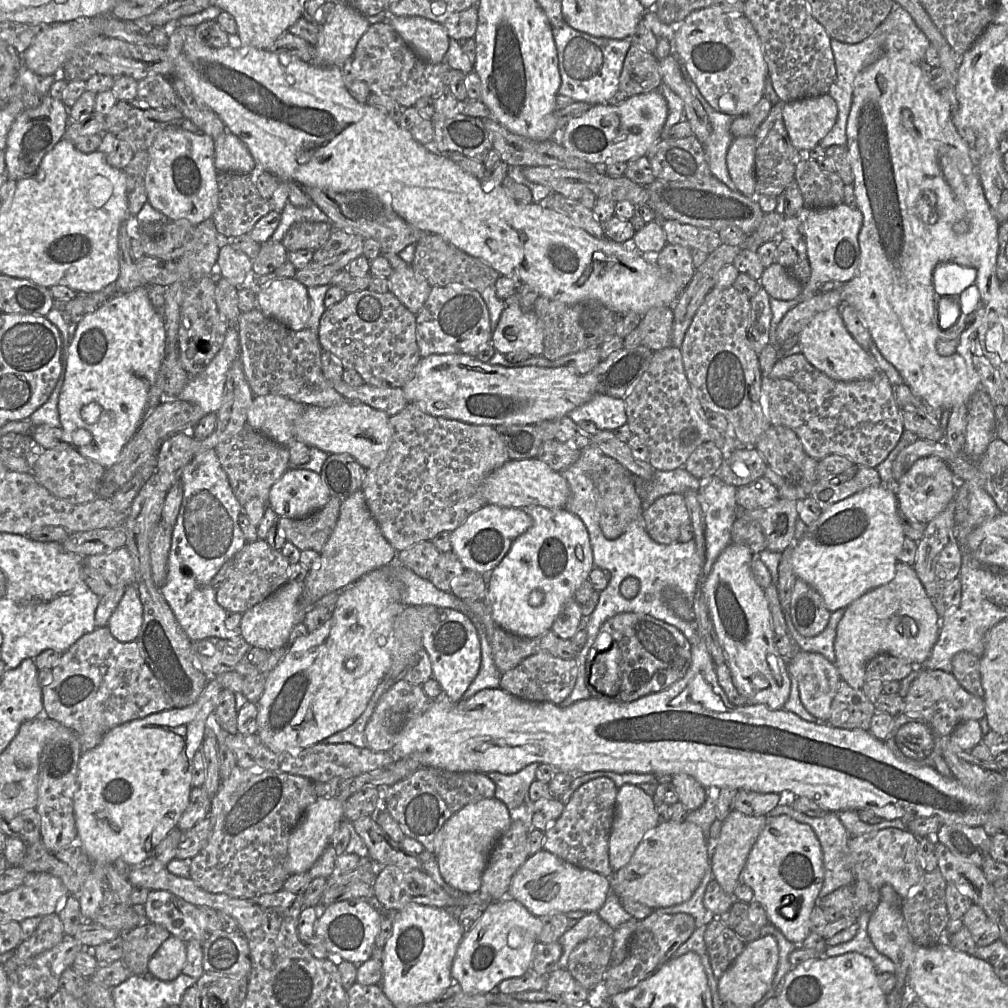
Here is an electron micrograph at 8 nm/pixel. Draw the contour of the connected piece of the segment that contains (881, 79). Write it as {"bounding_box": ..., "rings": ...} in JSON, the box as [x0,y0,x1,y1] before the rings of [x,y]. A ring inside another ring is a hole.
{"bounding_box":[840,54,1001,410],"rings":[[[884,54],[874,64],[872,64],[871,66],[864,69],[856,77],[856,79],[854,81],[851,110],[850,110],[848,121],[847,121],[846,135],[847,135],[846,146],[848,148],[850,165],[851,165],[853,177],[854,177],[853,188],[854,188],[855,196],[856,196],[856,205],[857,205],[857,208],[860,210],[860,212],[863,215],[863,223],[862,223],[862,227],[861,227],[861,230],[860,230],[859,236],[858,236],[859,248],[860,248],[859,267],[858,267],[856,276],[851,281],[849,281],[843,285],[840,285],[841,286],[840,291],[841,291],[842,304],[850,304],[858,310],[858,312],[861,315],[861,319],[863,320],[864,324],[868,328],[868,330],[871,334],[872,340],[875,343],[876,347],[879,349],[879,351],[884,356],[884,358],[898,370],[898,372],[900,373],[900,375],[902,376],[902,378],[904,380],[904,384],[906,384],[910,388],[910,390],[914,396],[916,396],[917,398],[919,398],[921,400],[927,401],[933,407],[939,407],[939,408],[943,408],[943,409],[947,409],[947,410],[950,410],[957,406],[966,406],[966,404],[968,403],[968,401],[970,400],[972,395],[977,390],[980,389],[980,377],[973,365],[973,359],[972,359],[972,355],[971,355],[970,335],[973,333],[975,333],[977,335],[977,330],[978,330],[979,326],[982,324],[984,317],[985,317],[985,307],[988,304],[988,302],[990,301],[990,299],[992,298],[993,293],[997,293],[999,286],[1001,284],[1001,281],[997,277],[997,271],[996,271],[997,256],[998,256],[998,252],[999,252],[998,235],[999,235],[1000,223],[997,220],[997,218],[995,217],[995,215],[993,214],[991,207],[989,206],[989,204],[985,198],[984,191],[983,191],[983,188],[982,188],[982,185],[980,182],[980,178],[979,178],[979,174],[978,174],[977,163],[976,163],[974,154],[972,153],[972,149],[970,148],[969,144],[959,134],[959,132],[957,131],[957,128],[955,127],[955,125],[952,121],[952,112],[951,112],[949,102],[942,96],[941,93],[935,91],[930,86],[930,84],[928,82],[928,75],[922,70],[922,68],[915,63],[905,61],[903,59],[900,59],[898,57],[895,57],[895,56],[892,56],[889,54]],[[942,154],[948,155],[949,157],[951,157],[954,160],[954,162],[957,164],[961,173],[963,174],[961,186],[957,186],[956,188],[951,188],[950,185],[945,180],[945,178],[942,174],[942,171],[941,171],[940,164],[939,164],[939,158]],[[936,269],[939,269],[940,276],[941,276],[941,278],[938,282],[937,282],[937,277],[935,277]],[[973,284],[975,284],[979,290],[979,302],[978,302],[976,309],[972,313],[966,315],[966,317],[959,323],[958,328],[943,331],[938,326],[938,323],[937,323],[937,316],[936,316],[937,297],[952,297],[957,301],[958,300],[957,297],[958,296],[960,297],[962,295],[961,292],[963,292],[967,287],[969,287]]]}

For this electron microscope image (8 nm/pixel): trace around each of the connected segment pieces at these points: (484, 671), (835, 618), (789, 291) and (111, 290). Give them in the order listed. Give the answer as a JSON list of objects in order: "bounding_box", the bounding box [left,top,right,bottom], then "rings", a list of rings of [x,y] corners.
[{"bounding_box":[462,621,501,700],"rings":[[[479,621],[476,622],[476,628],[480,640],[481,663],[478,674],[463,694],[462,700],[467,700],[483,689],[498,688],[500,684],[501,673],[495,666],[492,649],[488,642],[486,632]]]},{"bounding_box":[784,609,845,664],"rings":[[[838,609],[834,612],[831,612],[827,627],[819,635],[814,637],[802,636],[794,627],[789,613],[784,613],[784,618],[789,633],[798,644],[801,651],[819,653],[834,664],[834,641],[836,637],[837,626],[843,617],[844,610],[845,609]]]},{"bounding_box":[759,262,803,300],"rings":[[[776,262],[764,268],[759,282],[770,297],[779,300],[793,300],[800,295],[803,289],[803,285]]]},{"bounding_box":[53,283,117,323],"rings":[[[113,283],[96,293],[77,294],[70,301],[54,300],[53,307],[61,311],[69,322],[78,323],[83,316],[95,311],[117,294],[117,286]]]}]

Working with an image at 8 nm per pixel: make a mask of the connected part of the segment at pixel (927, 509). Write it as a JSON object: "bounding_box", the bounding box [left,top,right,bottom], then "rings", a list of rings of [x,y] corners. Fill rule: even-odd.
{"bounding_box":[894,457,956,526],"rings":[[[936,457],[918,459],[898,481],[894,482],[894,493],[900,514],[927,526],[953,500],[956,483],[952,470],[941,459]]]}

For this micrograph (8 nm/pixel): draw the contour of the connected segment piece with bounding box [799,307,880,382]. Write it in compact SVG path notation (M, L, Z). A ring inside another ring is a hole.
M838 307L830 308L814 316L799 333L799 344L802 350L801 353L805 356L807 361L833 380L841 382L865 380L880 372L869 351L863 349L848 332Z

